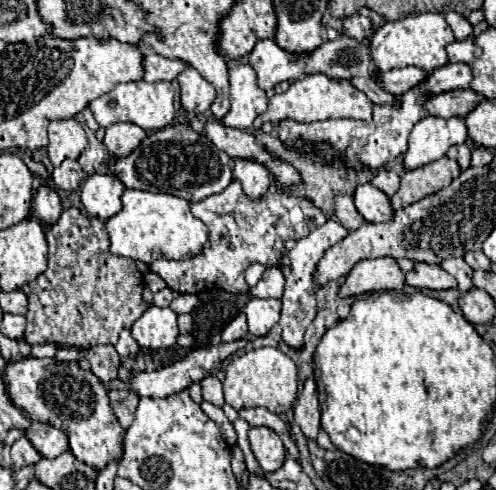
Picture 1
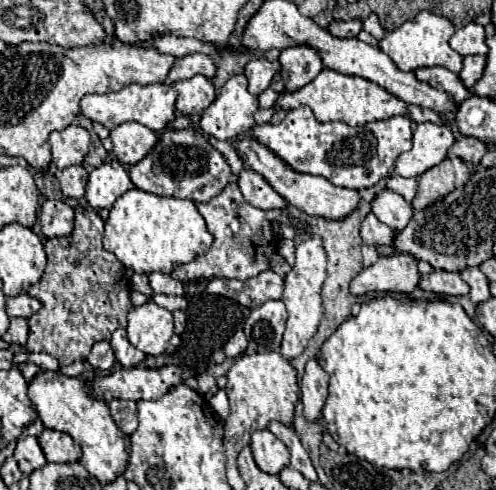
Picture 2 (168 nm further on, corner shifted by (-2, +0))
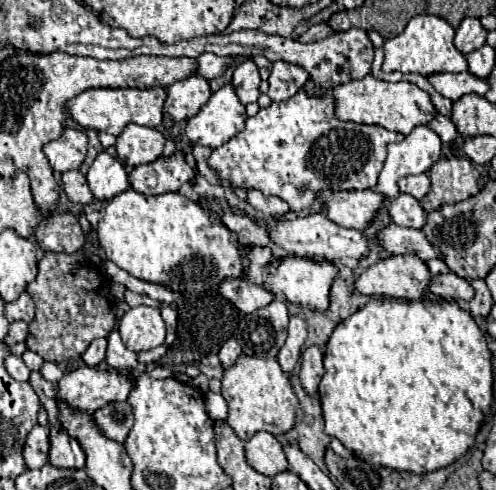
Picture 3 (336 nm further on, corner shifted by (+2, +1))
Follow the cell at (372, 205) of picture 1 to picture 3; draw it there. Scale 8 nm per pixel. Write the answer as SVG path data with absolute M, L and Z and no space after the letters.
M400 194L394 202L390 202L388 210L390 210L392 222L398 224L398 226L422 228L426 224L426 212L424 212L424 208L410 194Z

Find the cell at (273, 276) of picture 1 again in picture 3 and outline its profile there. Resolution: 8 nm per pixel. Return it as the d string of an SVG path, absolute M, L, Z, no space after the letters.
M230 278L220 286L220 294L228 298L244 314L252 314L274 300L274 294L264 290L262 286L256 286L254 282L248 280L234 280L234 278Z

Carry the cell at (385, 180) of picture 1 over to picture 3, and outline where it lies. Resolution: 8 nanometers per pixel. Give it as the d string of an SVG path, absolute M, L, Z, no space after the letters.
M418 174L418 176L400 178L400 180L398 180L398 186L400 186L400 192L412 194L412 196L418 198L418 200L422 200L422 198L430 192L430 188L432 188L428 174Z

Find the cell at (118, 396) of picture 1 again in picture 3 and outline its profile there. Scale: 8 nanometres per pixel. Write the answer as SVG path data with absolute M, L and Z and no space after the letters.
M112 402L96 410L92 418L94 424L100 428L100 432L114 442L124 442L134 424L134 414L128 402Z

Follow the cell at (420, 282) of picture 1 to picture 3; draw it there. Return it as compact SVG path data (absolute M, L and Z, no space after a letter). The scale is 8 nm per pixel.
M454 272L432 276L428 290L444 300L466 300L468 302L474 296L474 288L470 286L470 282L456 276Z

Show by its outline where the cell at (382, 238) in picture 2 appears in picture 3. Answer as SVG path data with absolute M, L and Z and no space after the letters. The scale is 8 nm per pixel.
M390 224L380 234L382 246L388 254L418 254L422 260L442 258L442 250L426 240L426 234L416 228L402 228Z

